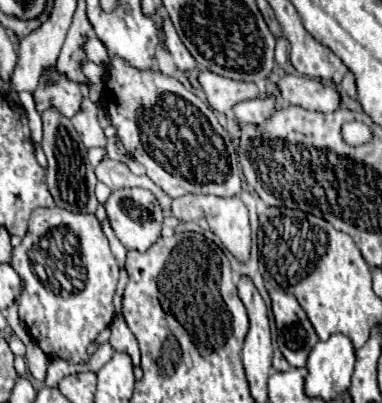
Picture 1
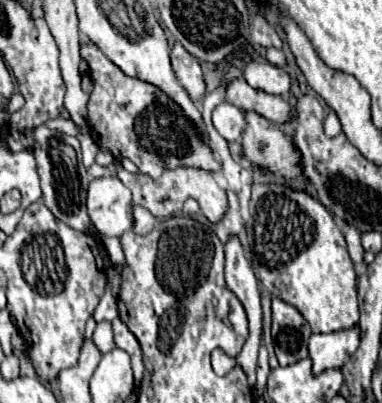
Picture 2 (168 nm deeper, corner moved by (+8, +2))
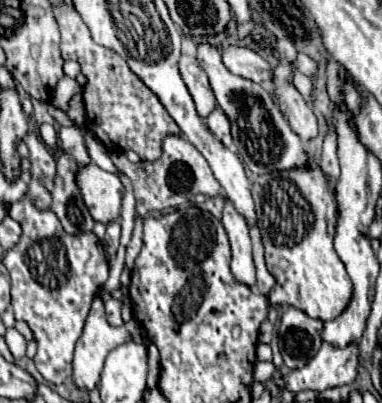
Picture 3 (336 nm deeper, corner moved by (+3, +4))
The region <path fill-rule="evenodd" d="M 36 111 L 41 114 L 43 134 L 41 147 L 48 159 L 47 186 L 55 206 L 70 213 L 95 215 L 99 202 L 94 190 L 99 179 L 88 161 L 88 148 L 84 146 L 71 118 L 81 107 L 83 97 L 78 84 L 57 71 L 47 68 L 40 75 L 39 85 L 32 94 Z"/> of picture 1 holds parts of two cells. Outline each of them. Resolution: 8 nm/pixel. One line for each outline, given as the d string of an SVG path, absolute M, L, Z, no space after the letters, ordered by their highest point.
M55 67L43 70L32 96L39 114L45 114L49 108L56 108L59 114L68 119L79 112L83 100L78 84Z
M49 108L41 114L43 134L41 147L48 159L47 186L55 206L66 209L70 213L95 215L99 202L94 190L99 179L95 168L88 161L88 148L84 146L72 120L63 117L56 108Z

